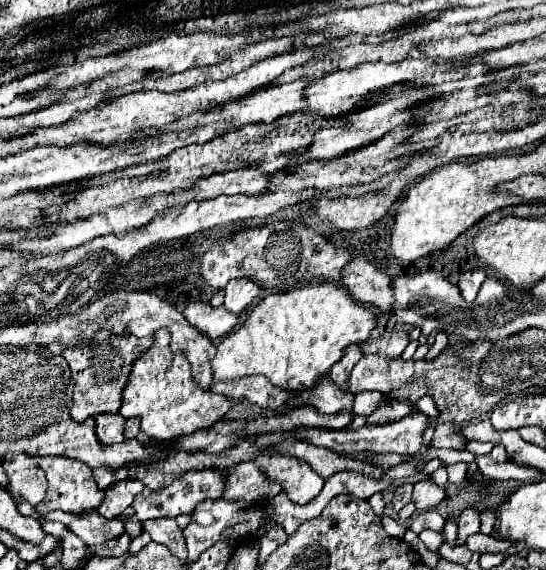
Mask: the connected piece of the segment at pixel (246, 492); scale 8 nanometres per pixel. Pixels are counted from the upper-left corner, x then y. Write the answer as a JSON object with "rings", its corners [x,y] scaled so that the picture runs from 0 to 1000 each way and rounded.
{"rings":[[[456,809],[456,812],[438,812],[430,816],[416,837],[412,837],[412,861],[408,875],[416,879],[478,879],[478,875],[496,875],[511,865],[515,858],[489,840],[474,823]]]}

